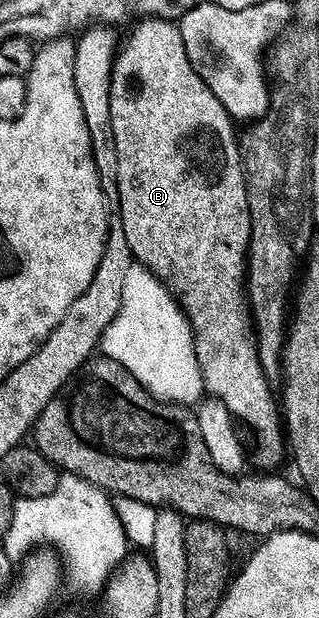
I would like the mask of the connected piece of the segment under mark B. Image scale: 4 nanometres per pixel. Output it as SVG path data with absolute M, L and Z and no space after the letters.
M145 16L138 20L136 26L128 33L124 46L119 46L112 62L112 82L109 89L110 115L108 131L110 134L110 149L114 154L114 197L120 200L120 224L118 229L128 244L128 252L139 264L148 269L159 281L164 283L169 293L176 298L188 326L192 328L192 346L198 359L200 374L204 380L204 392L209 398L216 398L227 407L237 422L242 423L252 432L250 441L250 461L257 465L257 470L272 471L280 460L286 457L285 430L282 428L282 414L278 408L277 398L272 398L270 378L264 374L260 365L260 356L256 350L256 334L252 324L252 314L248 311L246 296L246 262L248 260L248 240L250 239L250 211L248 196L244 182L244 166L242 164L242 149L238 137L232 134L233 118L222 107L222 103L212 94L210 87L196 74L190 59L186 59L186 51L182 43L179 24L171 20Z

